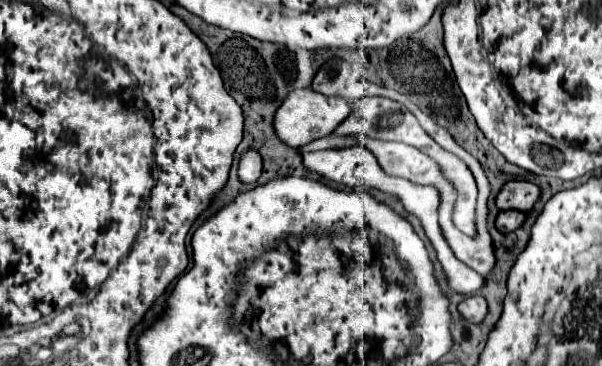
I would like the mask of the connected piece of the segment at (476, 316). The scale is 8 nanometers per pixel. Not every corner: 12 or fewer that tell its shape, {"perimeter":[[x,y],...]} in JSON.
{"perimeter":[[481,293],[465,297],[457,305],[459,313],[481,323],[487,315],[487,301]]}

